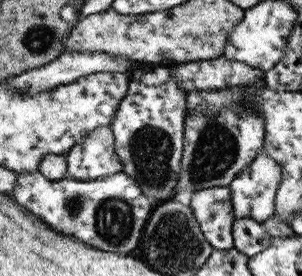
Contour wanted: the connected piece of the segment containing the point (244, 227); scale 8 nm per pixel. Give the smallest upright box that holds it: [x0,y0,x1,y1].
[232,217,273,258]

